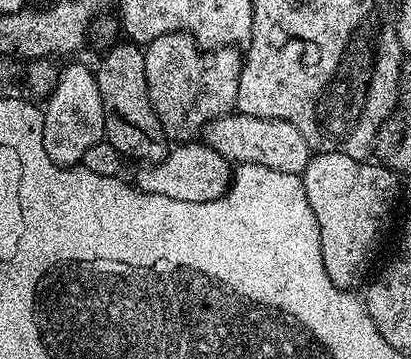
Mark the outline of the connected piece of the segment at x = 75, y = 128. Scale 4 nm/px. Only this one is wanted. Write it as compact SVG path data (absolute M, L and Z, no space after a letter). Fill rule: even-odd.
M71 64L59 73L55 89L46 97L43 108L43 145L45 154L61 168L76 167L85 150L104 139L105 110L101 90L97 90L94 71L83 64Z

